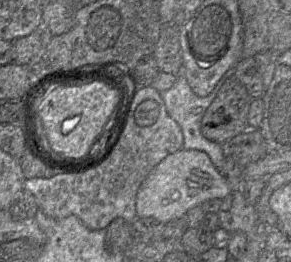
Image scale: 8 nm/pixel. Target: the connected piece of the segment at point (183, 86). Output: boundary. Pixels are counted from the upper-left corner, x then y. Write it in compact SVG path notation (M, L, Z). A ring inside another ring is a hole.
M235 67L230 68L218 81L213 91L206 97L198 97L193 93L191 90L185 76L183 74L175 75L177 77L176 82L174 85L166 90L161 91L160 96L165 104L166 110L169 116L179 125L183 134L183 146L182 149L184 150L198 150L206 153L209 158L211 159L213 165L219 169L222 166L223 162L223 154L221 150L221 144L212 142L207 140L201 133L201 122L202 118L213 102L215 97L217 96L219 90L221 89L222 85L225 83L227 79L234 76L235 74Z

